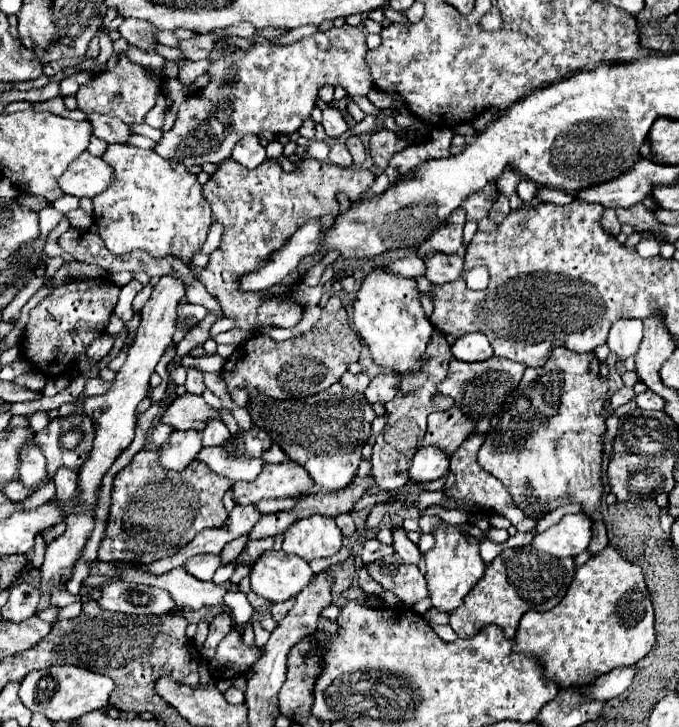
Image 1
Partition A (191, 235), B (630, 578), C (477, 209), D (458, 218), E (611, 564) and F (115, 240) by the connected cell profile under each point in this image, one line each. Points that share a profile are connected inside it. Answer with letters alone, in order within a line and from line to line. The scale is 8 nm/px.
A F
B E
C
D

